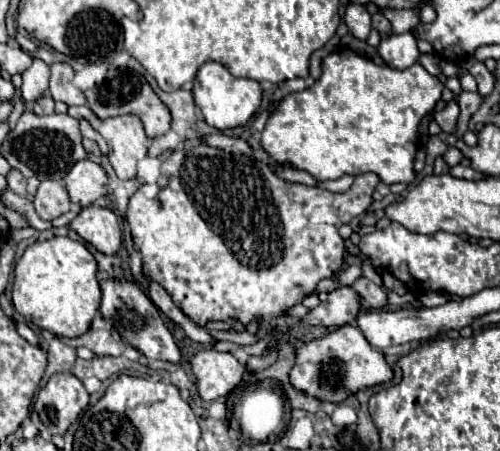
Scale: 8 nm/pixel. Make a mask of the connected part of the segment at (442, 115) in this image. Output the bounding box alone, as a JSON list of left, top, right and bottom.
[435,101,459,133]

